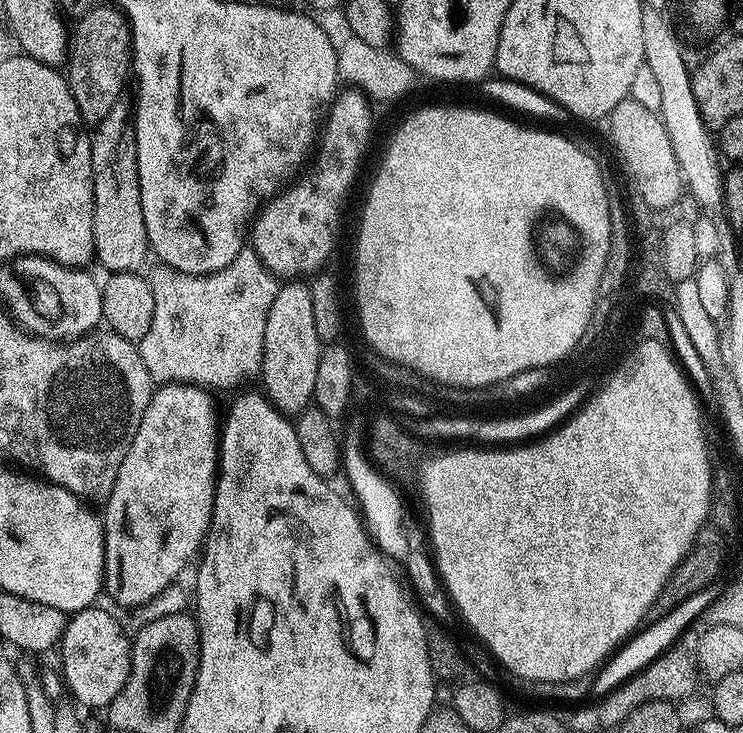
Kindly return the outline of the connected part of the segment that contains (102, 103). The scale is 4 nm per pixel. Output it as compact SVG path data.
M101 6L90 10L75 21L68 41L66 79L70 94L78 106L78 114L85 125L95 126L110 114L110 106L122 98L124 83L130 80L132 32L123 12L115 6Z

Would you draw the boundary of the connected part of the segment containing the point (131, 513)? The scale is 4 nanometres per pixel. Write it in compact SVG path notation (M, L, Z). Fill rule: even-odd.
M162 384L153 391L150 406L146 406L146 414L142 414L142 422L138 422L138 434L134 434L134 442L130 442L130 450L126 450L126 458L122 458L122 466L118 466L118 474L114 482L114 490L102 508L104 526L104 588L106 596L120 608L135 610L143 604L151 602L156 595L166 590L171 584L181 579L180 571L188 563L197 559L208 539L208 530L212 527L212 511L214 510L214 494L216 493L216 474L220 449L218 447L218 412L212 401L213 393L194 384Z

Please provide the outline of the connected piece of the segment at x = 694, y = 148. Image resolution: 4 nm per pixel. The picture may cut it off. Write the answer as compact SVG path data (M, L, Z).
M646 6L642 10L642 50L644 51L644 64L650 66L650 71L658 78L662 85L662 106L660 107L660 120L666 126L666 134L670 134L670 146L674 146L674 158L678 158L680 173L684 179L684 186L687 195L692 195L692 200L701 208L701 213L716 214L724 207L724 175L725 169L720 169L722 157L718 147L717 137L713 129L705 124L700 116L700 109L692 96L692 72L690 64L684 61L684 50L680 46L679 40L672 33L672 28L668 25L665 13L661 9Z

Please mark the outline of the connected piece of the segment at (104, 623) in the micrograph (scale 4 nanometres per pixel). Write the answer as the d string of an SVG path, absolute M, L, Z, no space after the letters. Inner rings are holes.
M101 606L84 608L68 617L68 625L60 638L59 671L65 689L77 700L75 703L93 704L100 710L107 709L112 699L126 686L132 661L132 645L129 637L120 633L120 624Z

